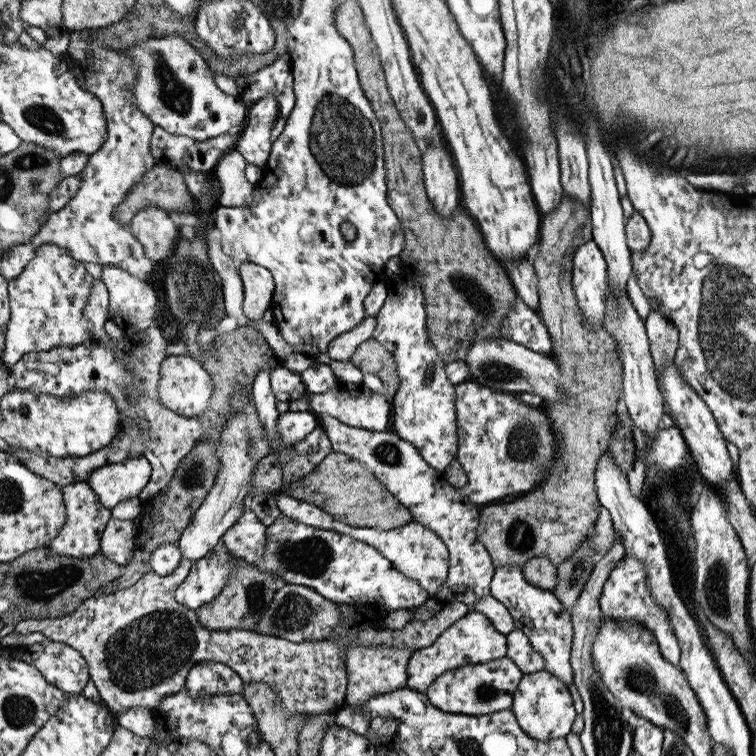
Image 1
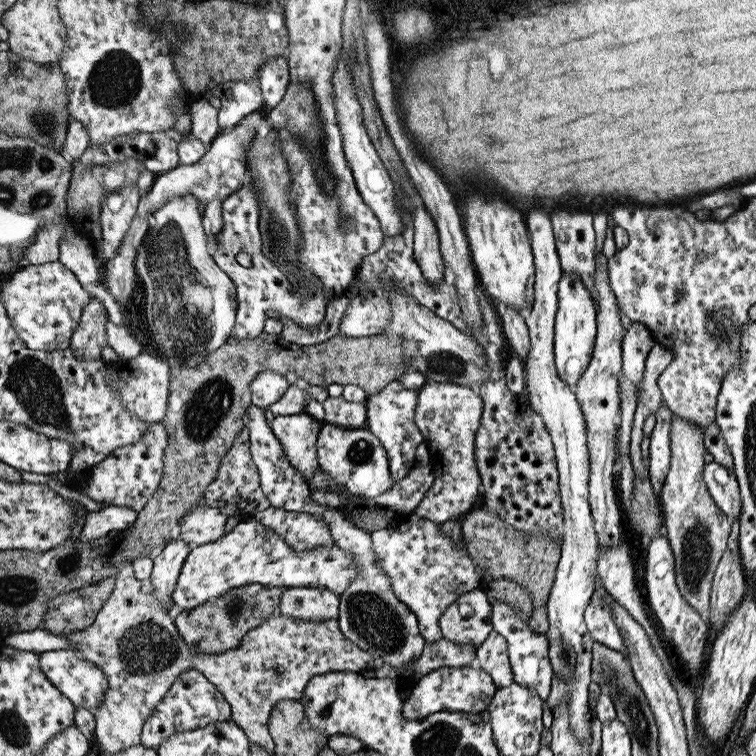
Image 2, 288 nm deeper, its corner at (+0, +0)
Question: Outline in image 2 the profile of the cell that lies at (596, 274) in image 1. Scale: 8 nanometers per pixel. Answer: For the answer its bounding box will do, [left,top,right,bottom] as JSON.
[553,272,597,392]

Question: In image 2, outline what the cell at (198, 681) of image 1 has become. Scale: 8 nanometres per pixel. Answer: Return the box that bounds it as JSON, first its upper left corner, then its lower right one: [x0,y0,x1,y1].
[141,670,231,748]

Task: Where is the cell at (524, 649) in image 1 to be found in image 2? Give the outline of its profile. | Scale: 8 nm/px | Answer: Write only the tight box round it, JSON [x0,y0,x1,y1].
[477,630,515,690]

